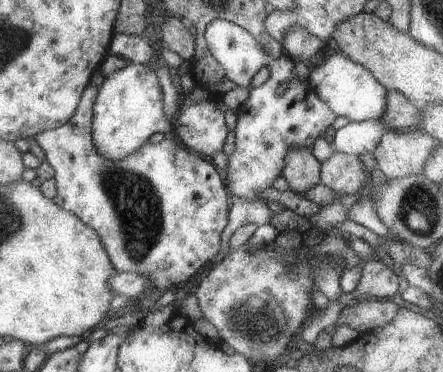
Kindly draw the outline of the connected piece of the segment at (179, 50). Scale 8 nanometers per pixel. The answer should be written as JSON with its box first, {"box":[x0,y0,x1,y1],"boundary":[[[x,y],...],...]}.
{"box":[161,16,196,62],"boundary":[[[170,16],[170,19],[161,25],[161,29],[164,46],[176,52],[184,61],[192,62],[195,59],[196,32],[190,31],[186,21]]]}

